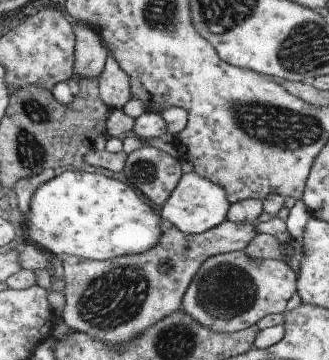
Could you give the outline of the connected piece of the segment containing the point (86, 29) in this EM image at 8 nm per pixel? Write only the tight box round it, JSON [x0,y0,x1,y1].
[71,21,107,85]

